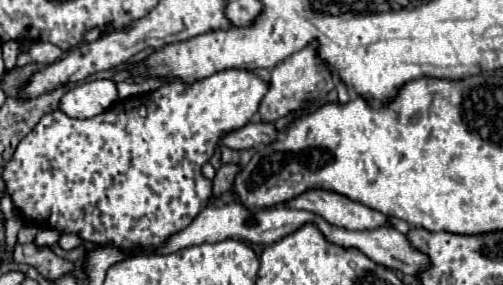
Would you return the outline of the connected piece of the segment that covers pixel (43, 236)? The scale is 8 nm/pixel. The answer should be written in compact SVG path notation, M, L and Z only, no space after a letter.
M38 228L36 234L36 246L52 246L54 242L58 242L60 232L56 228Z

